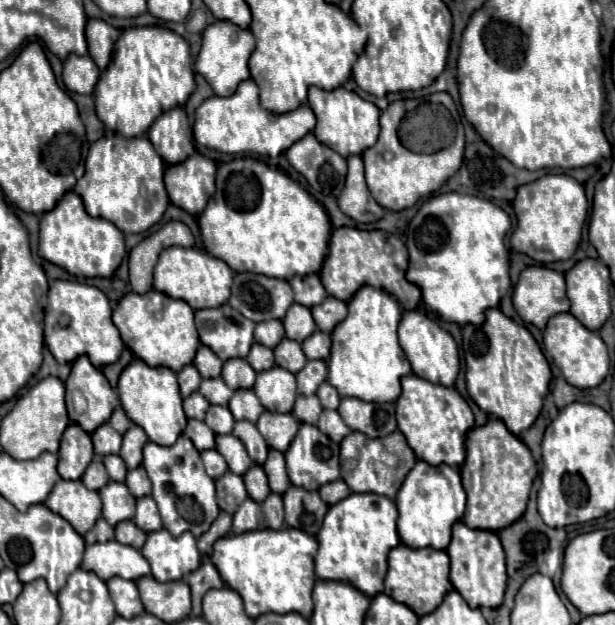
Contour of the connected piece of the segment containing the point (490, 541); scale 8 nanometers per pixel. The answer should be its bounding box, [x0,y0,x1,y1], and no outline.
[446,522,506,608]

